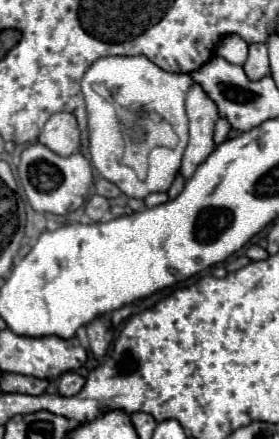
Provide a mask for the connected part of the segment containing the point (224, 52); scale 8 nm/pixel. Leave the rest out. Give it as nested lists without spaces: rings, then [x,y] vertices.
[[[229,35],[219,43],[219,55],[235,65],[243,65],[249,53],[249,45],[239,35]]]

